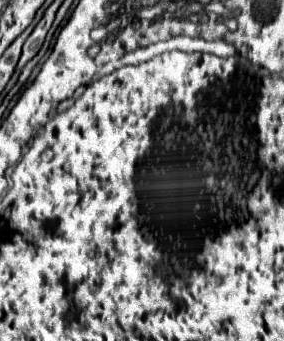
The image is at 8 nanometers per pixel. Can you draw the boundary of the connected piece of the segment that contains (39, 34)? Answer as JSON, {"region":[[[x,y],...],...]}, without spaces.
{"region":[[[37,24],[37,28],[31,32],[31,36],[27,38],[27,42],[23,46],[23,54],[21,54],[21,60],[17,64],[17,72],[21,72],[23,66],[41,50],[41,44],[43,44],[49,28],[51,28],[51,24]]]}

